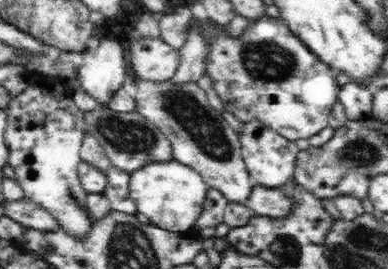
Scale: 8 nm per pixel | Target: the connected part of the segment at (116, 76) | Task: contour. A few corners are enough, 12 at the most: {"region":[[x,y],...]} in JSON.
{"region":[[117,37],[82,51],[77,77],[101,104],[127,73]]}

